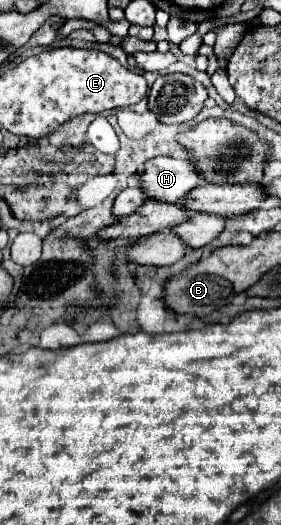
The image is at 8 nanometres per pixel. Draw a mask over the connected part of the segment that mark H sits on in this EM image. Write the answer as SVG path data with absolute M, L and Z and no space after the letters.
M155 157L145 163L145 171L141 173L141 189L149 199L163 201L163 203L175 203L183 199L185 193L189 193L193 187L203 183L203 177L193 171L193 165L189 159L171 159L171 157Z

